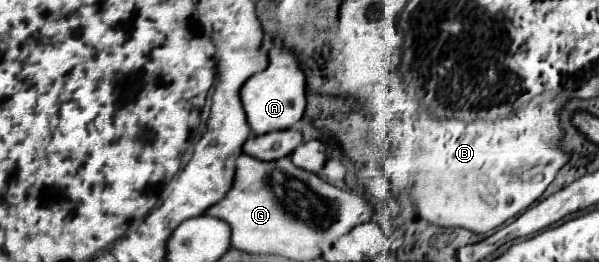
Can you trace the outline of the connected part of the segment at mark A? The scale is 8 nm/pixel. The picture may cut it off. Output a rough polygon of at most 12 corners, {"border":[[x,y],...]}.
{"border":[[265,37],[267,67],[245,81],[255,135],[289,129],[305,111],[305,73]]}

